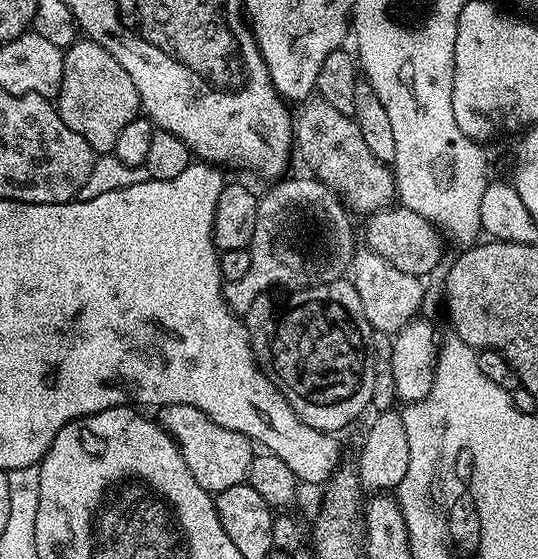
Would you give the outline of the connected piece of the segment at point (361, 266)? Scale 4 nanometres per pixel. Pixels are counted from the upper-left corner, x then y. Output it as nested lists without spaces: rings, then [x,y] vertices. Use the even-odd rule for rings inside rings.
[[[367,246],[359,247],[352,256],[350,276],[362,308],[366,312],[368,325],[373,331],[389,336],[395,335],[407,322],[417,317],[424,302],[424,286],[419,277],[402,272],[390,260],[384,260]]]

